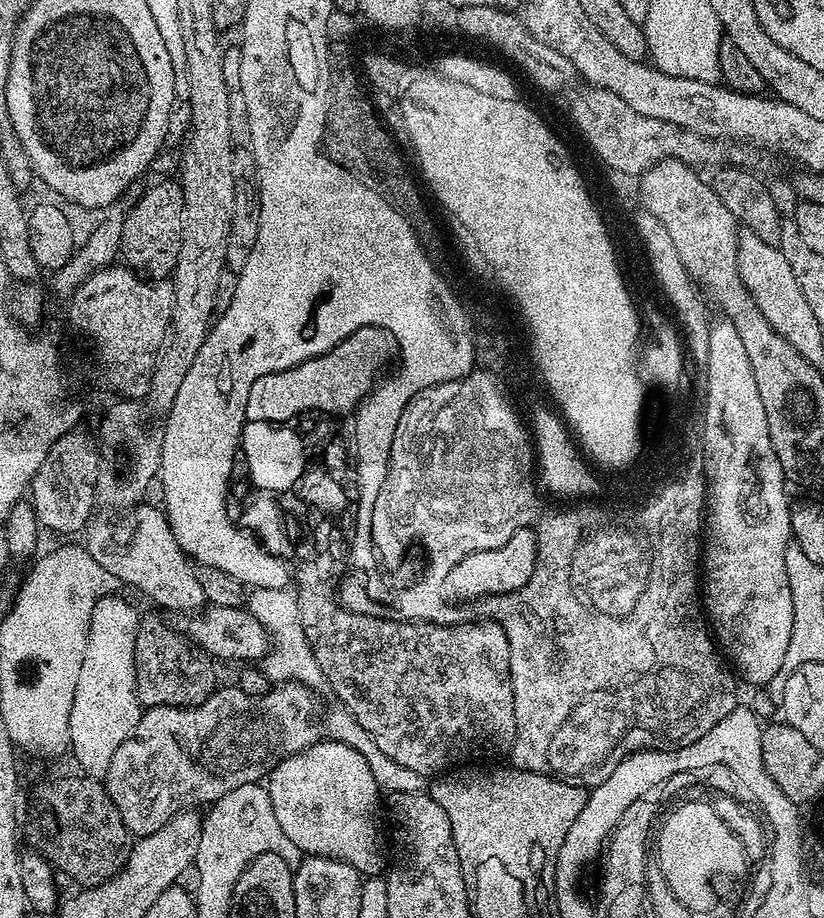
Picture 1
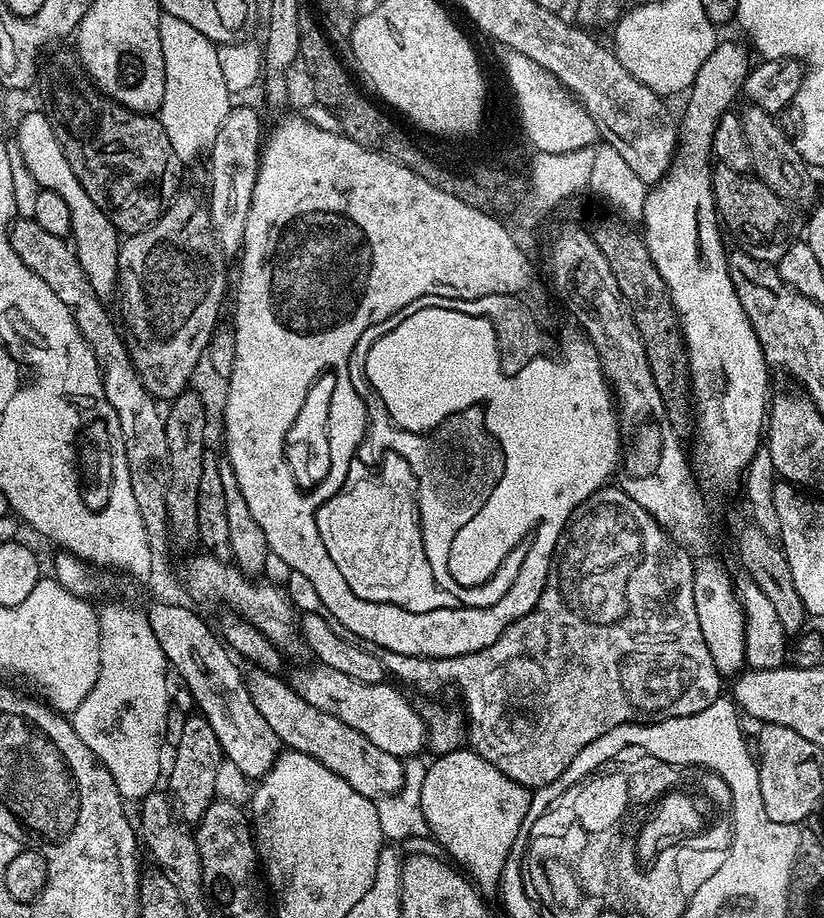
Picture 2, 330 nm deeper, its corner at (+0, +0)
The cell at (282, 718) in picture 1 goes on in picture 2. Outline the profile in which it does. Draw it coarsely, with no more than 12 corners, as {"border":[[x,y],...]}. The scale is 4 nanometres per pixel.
{"border":[[322,663],[290,676],[310,706],[386,754],[423,753],[428,726],[391,683]]}

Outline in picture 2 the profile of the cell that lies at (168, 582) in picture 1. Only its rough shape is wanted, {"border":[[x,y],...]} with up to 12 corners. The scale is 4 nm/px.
{"border":[[255,666],[250,698],[281,745],[358,794],[393,796],[401,757]]}

